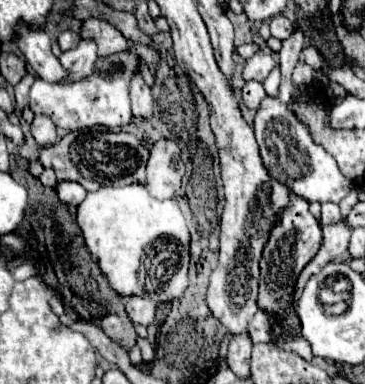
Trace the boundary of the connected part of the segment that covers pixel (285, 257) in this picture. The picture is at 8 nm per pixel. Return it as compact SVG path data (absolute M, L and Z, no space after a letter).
M290 193L290 205L274 219L272 231L268 235L268 241L262 251L260 259L260 295L258 295L258 307L270 309L270 313L278 313L282 327L292 327L296 333L292 341L278 343L286 351L294 351L306 361L312 361L312 349L310 343L300 335L300 321L296 317L296 305L290 305L290 293L294 293L294 283L300 275L300 271L310 263L310 259L318 253L322 243L322 229L316 217L308 211L308 201Z

